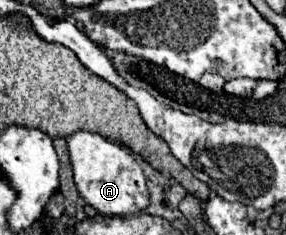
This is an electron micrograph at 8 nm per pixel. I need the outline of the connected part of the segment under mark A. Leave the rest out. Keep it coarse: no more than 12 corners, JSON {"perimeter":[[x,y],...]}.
{"perimeter":[[82,130],[68,138],[74,184],[96,212],[150,204],[124,146]]}

